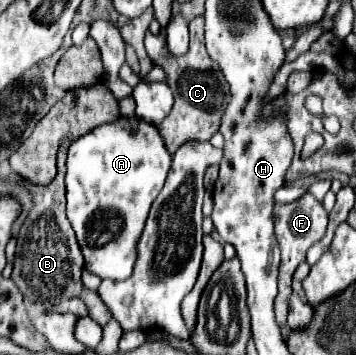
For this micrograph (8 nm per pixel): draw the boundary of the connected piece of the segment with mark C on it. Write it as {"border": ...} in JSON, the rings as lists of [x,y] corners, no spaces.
{"border":[[[196,17],[194,21],[190,21],[190,37],[192,37],[190,51],[182,57],[170,55],[170,51],[166,47],[166,41],[162,37],[150,35],[150,31],[146,33],[144,39],[144,47],[146,47],[148,57],[152,59],[154,65],[164,69],[166,83],[170,85],[170,89],[176,89],[174,107],[172,107],[170,115],[166,115],[166,119],[158,125],[158,133],[162,133],[162,139],[166,143],[166,149],[170,151],[170,155],[174,155],[174,151],[186,141],[210,141],[210,137],[218,131],[222,111],[224,111],[226,103],[230,101],[230,95],[228,95],[226,87],[222,87],[224,77],[222,77],[220,69],[216,67],[216,63],[206,53],[206,47],[204,47],[204,19],[202,17]]]}

